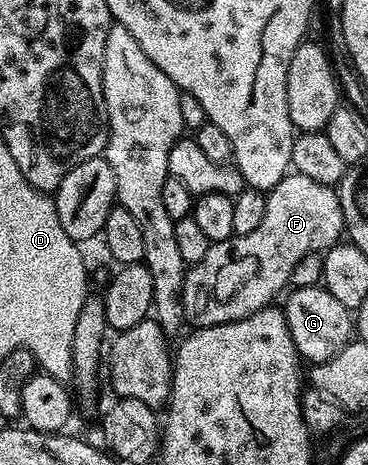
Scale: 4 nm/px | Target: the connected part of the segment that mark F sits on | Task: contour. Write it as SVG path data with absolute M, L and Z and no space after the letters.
M289 173L275 188L266 194L267 209L262 222L245 236L234 234L227 240L212 242L203 259L190 266L185 273L181 288L181 306L186 322L194 328L217 326L238 321L257 310L268 308L283 287L290 282L291 271L296 263L309 253L324 252L338 244L344 236L347 223L343 219L342 204L332 186L315 183L313 179L298 173Z

